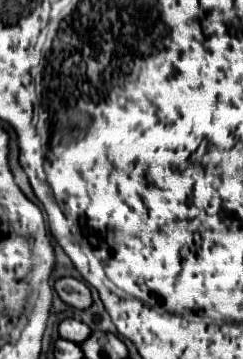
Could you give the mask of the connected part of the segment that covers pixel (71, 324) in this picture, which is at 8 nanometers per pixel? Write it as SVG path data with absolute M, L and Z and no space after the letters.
M63 319L59 323L59 335L63 339L69 339L73 343L81 343L83 339L87 339L91 333L91 329L83 323L83 321L77 321L77 319Z

